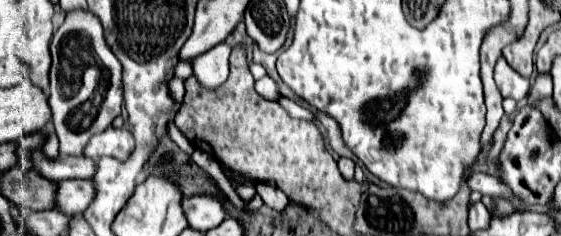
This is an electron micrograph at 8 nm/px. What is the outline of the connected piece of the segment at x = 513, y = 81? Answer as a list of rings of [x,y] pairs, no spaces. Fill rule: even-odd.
[[[500,58],[498,64],[496,64],[496,68],[494,68],[494,80],[496,80],[496,86],[502,92],[502,96],[504,98],[514,98],[516,102],[522,100],[528,94],[528,88],[530,88],[528,78],[520,76],[518,72],[514,72],[506,64],[504,58]]]

